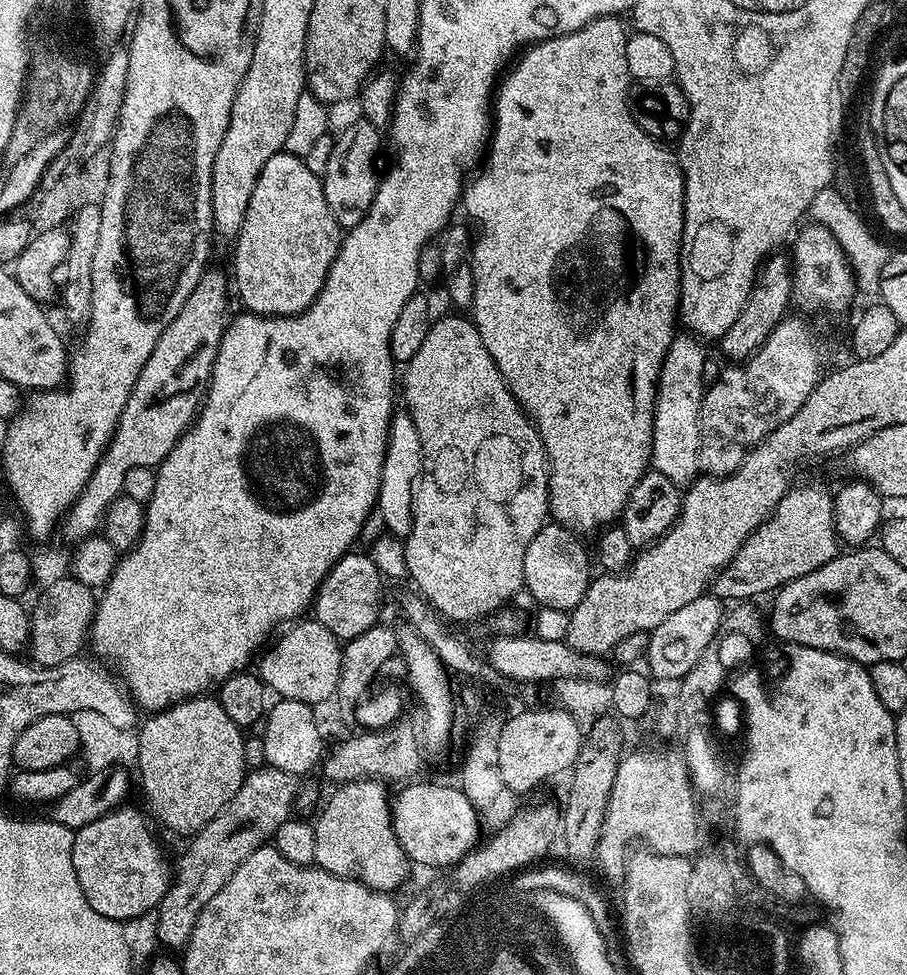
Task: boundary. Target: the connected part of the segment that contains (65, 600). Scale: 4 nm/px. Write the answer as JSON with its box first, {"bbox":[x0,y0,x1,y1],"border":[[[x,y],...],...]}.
{"bbox":[28,575,98,667],"border":[[[61,575],[54,584],[46,586],[40,594],[37,606],[31,609],[31,638],[29,640],[28,654],[31,661],[37,667],[56,666],[64,661],[75,659],[81,652],[79,652],[84,645],[87,645],[92,620],[95,616],[96,606],[98,600],[95,591],[85,586],[84,583],[78,582],[77,579],[69,575]]]}

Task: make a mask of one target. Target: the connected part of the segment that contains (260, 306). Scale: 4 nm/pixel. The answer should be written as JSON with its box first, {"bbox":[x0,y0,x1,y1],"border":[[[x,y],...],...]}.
{"bbox":[231,151,342,316],"border":[[[286,151],[274,154],[274,158],[270,158],[270,162],[266,162],[266,166],[262,166],[262,174],[258,174],[258,186],[254,186],[254,194],[250,194],[250,206],[246,206],[246,218],[242,222],[240,232],[234,237],[236,253],[232,256],[233,273],[231,272],[231,275],[234,277],[235,295],[236,292],[240,295],[241,302],[245,304],[243,307],[255,316],[299,316],[319,298],[320,291],[330,274],[334,258],[340,249],[341,239],[342,229],[340,223],[336,221],[334,214],[330,214],[330,206],[326,206],[323,179],[316,176],[314,170],[310,170],[310,166],[306,166],[303,158]]]}

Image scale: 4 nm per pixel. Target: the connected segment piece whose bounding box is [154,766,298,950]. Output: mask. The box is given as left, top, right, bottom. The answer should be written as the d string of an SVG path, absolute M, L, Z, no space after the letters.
M261 766L245 775L242 786L238 786L238 794L202 826L200 832L191 837L192 840L184 848L180 861L175 861L172 882L166 894L155 909L156 936L168 948L183 949L194 930L194 922L198 922L198 914L230 882L230 874L254 854L254 850L265 847L275 837L278 826L293 815L298 795L298 777L286 770L278 770Z

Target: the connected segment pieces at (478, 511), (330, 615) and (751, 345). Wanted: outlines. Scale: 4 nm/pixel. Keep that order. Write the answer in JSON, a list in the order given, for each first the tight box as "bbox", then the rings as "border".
[{"bbox":[402,314,550,624],"border":[[[456,314],[460,316],[444,316],[433,319],[432,328],[426,334],[426,342],[422,342],[422,347],[418,349],[418,354],[414,354],[414,358],[406,361],[405,372],[402,372],[402,388],[404,384],[404,404],[409,416],[412,417],[414,426],[418,426],[418,438],[422,442],[422,454],[424,455],[424,475],[420,477],[420,490],[416,493],[416,509],[414,510],[414,522],[410,534],[404,540],[404,549],[406,550],[406,566],[408,567],[408,576],[413,580],[415,587],[418,589],[421,596],[424,597],[439,613],[445,621],[457,620],[458,623],[464,624],[467,620],[480,620],[483,616],[491,617],[493,614],[501,611],[505,607],[504,604],[511,596],[516,596],[522,592],[524,588],[524,575],[522,574],[522,562],[526,558],[526,546],[530,546],[530,542],[534,538],[534,534],[538,534],[538,530],[549,519],[550,513],[548,510],[548,456],[544,453],[544,443],[538,434],[535,423],[530,419],[527,412],[521,408],[518,401],[512,397],[512,391],[509,390],[508,384],[502,378],[502,374],[498,370],[498,366],[494,362],[494,358],[490,358],[490,354],[486,350],[486,346],[482,342],[482,338],[478,334],[476,325],[472,323],[471,319],[464,314]]]},{"bbox":[314,550,382,642],"border":[[[359,550],[349,552],[330,569],[326,578],[320,583],[314,601],[314,619],[322,626],[326,626],[326,630],[330,630],[330,634],[334,634],[341,642],[358,638],[358,634],[366,634],[366,630],[377,627],[379,621],[376,619],[380,616],[380,583],[382,577],[378,566],[374,566],[371,555],[364,553],[363,556]]]},{"bbox":[718,254,792,361],"border":[[[773,254],[761,264],[742,312],[738,314],[738,318],[726,330],[724,336],[718,340],[718,345],[729,356],[727,358],[729,361],[747,360],[760,349],[766,338],[770,338],[770,334],[779,326],[781,320],[789,315],[792,301],[792,262],[787,255],[780,255]]]}]

